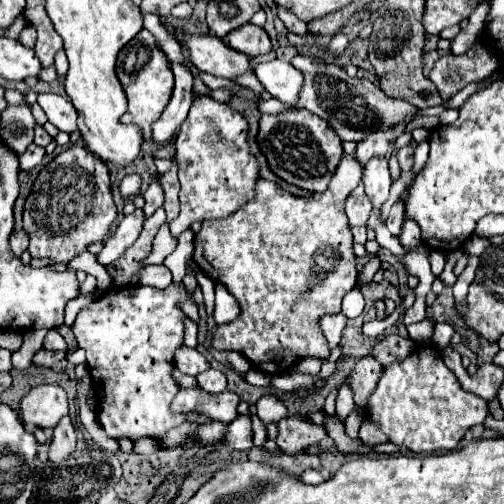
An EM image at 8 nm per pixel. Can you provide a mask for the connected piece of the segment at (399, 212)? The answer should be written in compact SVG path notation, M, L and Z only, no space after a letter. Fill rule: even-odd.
M399 198L399 200L393 204L393 208L391 208L391 212L389 212L389 218L387 218L387 228L389 228L389 232L397 236L397 234L401 232L403 222L405 222L405 200Z

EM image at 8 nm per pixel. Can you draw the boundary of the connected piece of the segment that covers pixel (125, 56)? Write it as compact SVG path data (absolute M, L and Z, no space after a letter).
M141 30L131 42L127 42L117 58L117 76L127 94L129 106L121 118L125 124L137 124L143 130L147 142L151 142L151 124L159 120L161 112L171 100L173 72L165 52L155 44L155 36L149 30Z

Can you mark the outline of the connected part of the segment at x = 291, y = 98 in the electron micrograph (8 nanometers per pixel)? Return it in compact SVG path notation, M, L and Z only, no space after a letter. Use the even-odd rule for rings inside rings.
M273 58L269 62L257 64L255 74L273 98L277 98L289 106L295 106L295 102L299 98L299 90L303 86L301 70L297 70L289 62Z

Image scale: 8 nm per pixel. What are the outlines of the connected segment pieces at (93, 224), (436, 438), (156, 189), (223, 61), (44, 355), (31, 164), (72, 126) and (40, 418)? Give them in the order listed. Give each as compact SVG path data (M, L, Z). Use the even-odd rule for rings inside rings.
M73 144L65 152L57 154L37 176L33 190L25 202L23 210L23 230L31 238L29 242L29 254L33 258L51 258L55 262L69 264L77 254L85 252L89 244L105 240L111 224L117 218L117 206L111 196L111 182L109 182L109 170L105 162L89 152L83 144ZM67 194L67 210L63 210L63 198Z
M429 344L417 346L405 360L383 366L379 384L367 398L363 410L393 444L429 454L437 450L455 450L465 432L485 420L487 402L465 392L457 376L453 376L453 370L445 366L441 352Z
M155 174L149 188L143 192L143 198L145 198L143 210L145 210L147 216L151 216L157 208L163 206L163 196L165 194L163 194L163 188L161 188L161 182L159 182L159 174Z
M179 30L175 32L175 36L177 40L187 42L191 62L201 72L209 72L213 76L221 76L229 80L239 78L239 74L251 72L249 58L237 50L227 48L227 44L221 38L215 38L209 34L207 36L195 36L195 34L183 36Z
M39 350L33 358L33 364L37 366L47 366L47 368L53 368L59 360L65 358L65 352L53 352L53 350Z
M31 144L31 146L25 150L25 156L19 158L21 170L27 172L27 170L35 168L35 166L43 160L43 156L45 156L45 148L41 148L41 146L37 146L37 144Z
M39 94L37 104L45 110L49 122L53 122L59 130L65 130L69 134L77 130L77 110L67 98L59 94Z
M41 384L31 388L31 392L21 400L23 420L37 424L41 428L53 428L67 412L67 392L55 384Z

